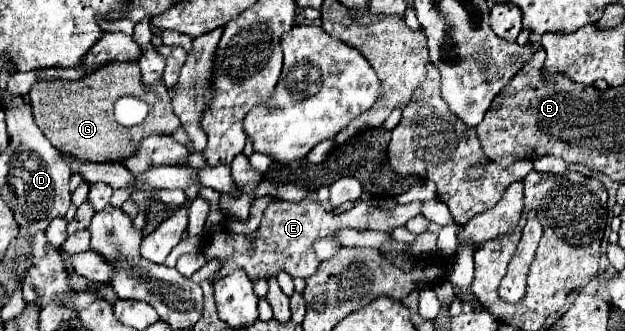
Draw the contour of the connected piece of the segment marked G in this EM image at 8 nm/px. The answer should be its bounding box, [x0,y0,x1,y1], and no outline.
[31,62,181,162]

